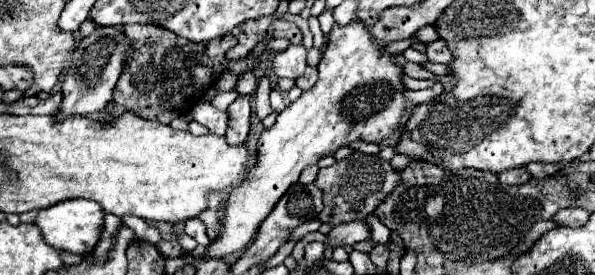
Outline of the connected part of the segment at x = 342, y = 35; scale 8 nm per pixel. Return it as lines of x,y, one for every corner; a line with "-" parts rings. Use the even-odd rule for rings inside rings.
351,21
347,27
333,27
329,47
317,71
319,79
315,87
287,105
287,109
277,115
273,129
261,133
257,161
227,197
223,229
219,237
207,245
207,259
243,251
255,237
263,217
267,217
285,191
299,181
305,167
315,165
321,157
333,155
339,147
353,141
381,143
403,123
409,105
405,87
401,85
403,73
393,63
393,55
379,53
377,43
359,21

